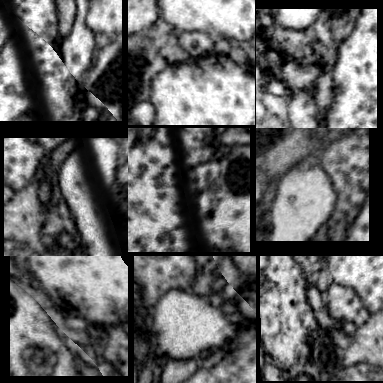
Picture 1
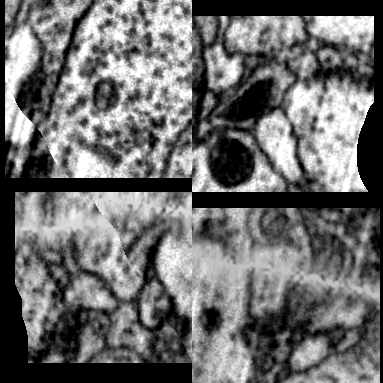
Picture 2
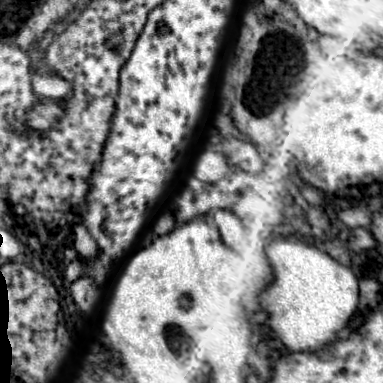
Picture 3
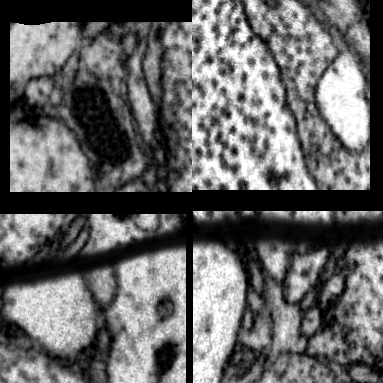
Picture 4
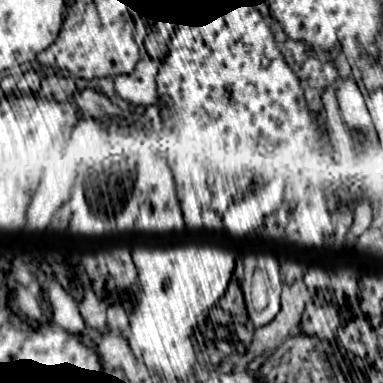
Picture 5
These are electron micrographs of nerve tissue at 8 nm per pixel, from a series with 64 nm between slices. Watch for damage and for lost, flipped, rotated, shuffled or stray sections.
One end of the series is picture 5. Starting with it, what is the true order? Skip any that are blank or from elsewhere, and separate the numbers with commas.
5, 2, 1, 4, 3

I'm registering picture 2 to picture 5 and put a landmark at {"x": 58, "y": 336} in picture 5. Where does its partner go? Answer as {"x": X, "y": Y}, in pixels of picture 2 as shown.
{"x": 318, "y": 368}

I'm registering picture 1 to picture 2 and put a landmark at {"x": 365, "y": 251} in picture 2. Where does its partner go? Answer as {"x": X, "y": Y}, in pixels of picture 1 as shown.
{"x": 122, "y": 357}

